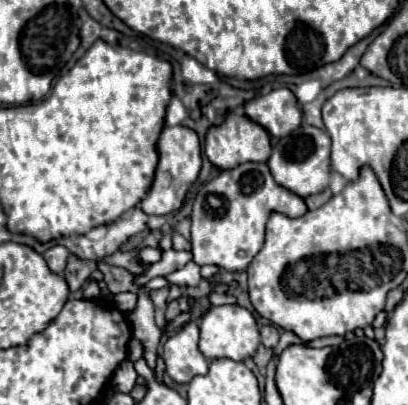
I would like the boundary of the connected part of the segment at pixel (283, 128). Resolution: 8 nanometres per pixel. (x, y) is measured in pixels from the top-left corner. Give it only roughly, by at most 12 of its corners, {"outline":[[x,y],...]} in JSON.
{"outline":[[288,88],[258,96],[244,114],[276,138],[302,124]]}

